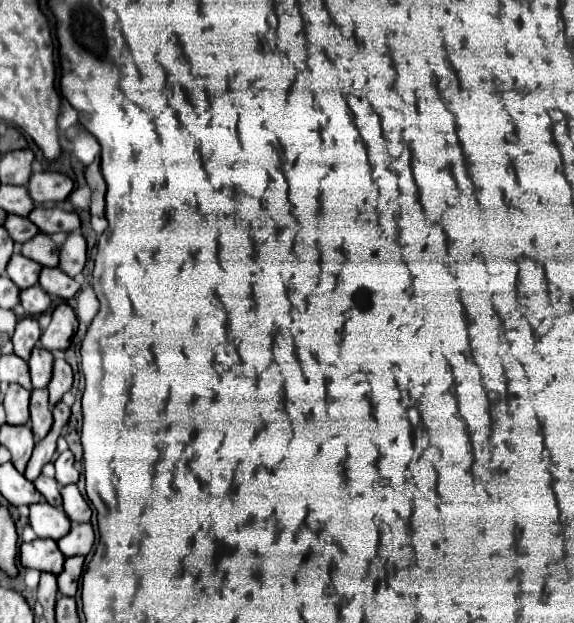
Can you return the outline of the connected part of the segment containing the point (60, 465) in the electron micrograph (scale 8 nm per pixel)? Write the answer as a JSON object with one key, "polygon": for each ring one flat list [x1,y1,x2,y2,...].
{"polygon":[[65,450,59,454,59,458,55,460,55,478,61,486,67,486,67,484,77,484,79,482,79,472,75,468,75,460,73,460,73,454,71,450]]}

